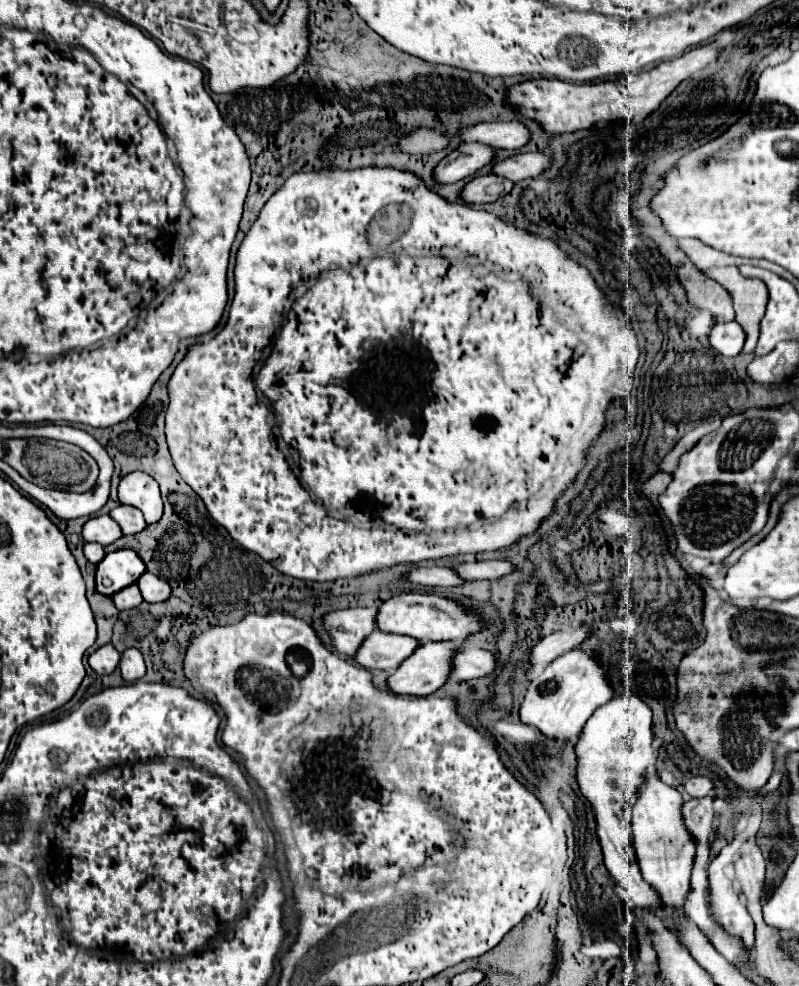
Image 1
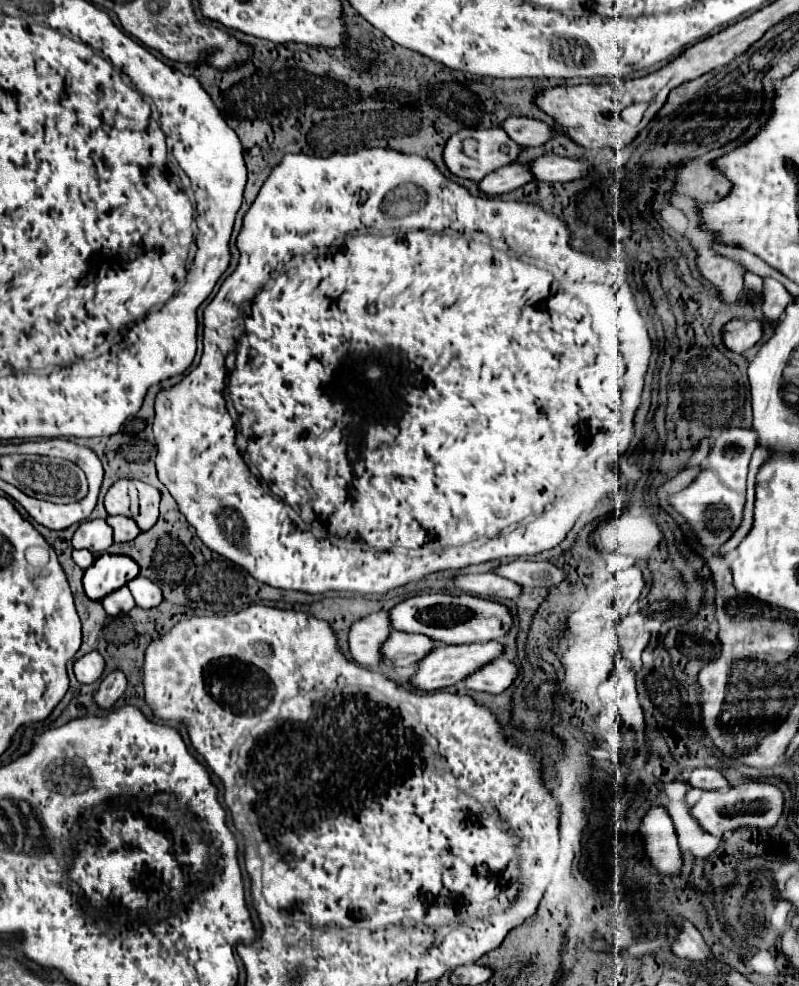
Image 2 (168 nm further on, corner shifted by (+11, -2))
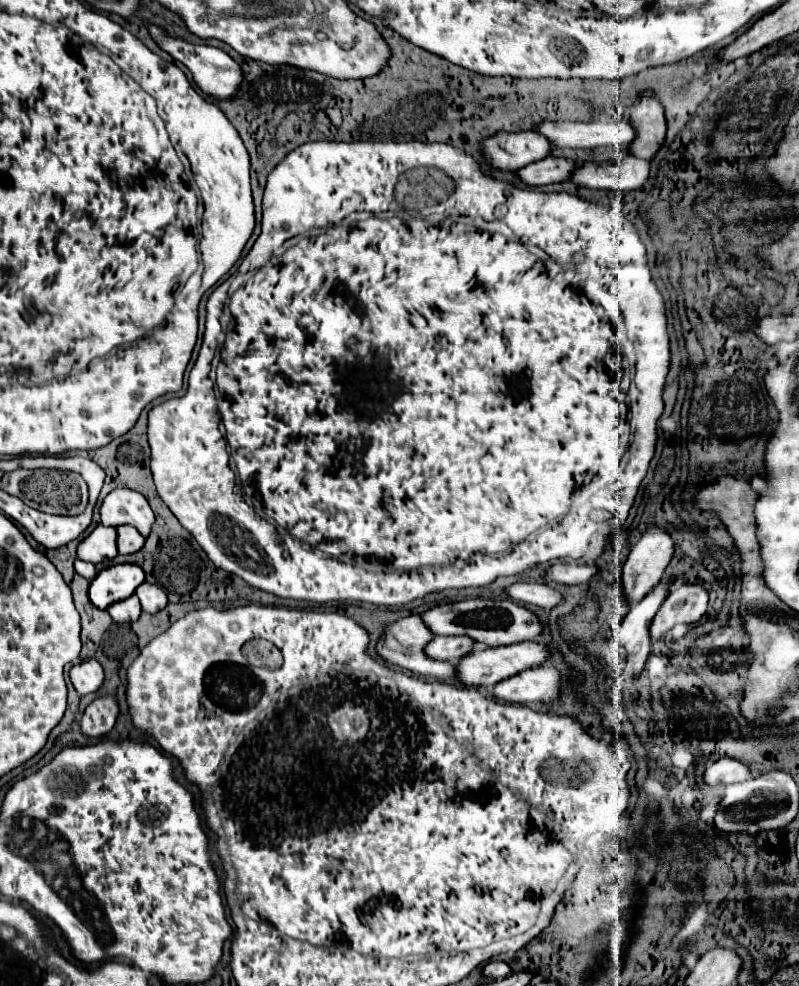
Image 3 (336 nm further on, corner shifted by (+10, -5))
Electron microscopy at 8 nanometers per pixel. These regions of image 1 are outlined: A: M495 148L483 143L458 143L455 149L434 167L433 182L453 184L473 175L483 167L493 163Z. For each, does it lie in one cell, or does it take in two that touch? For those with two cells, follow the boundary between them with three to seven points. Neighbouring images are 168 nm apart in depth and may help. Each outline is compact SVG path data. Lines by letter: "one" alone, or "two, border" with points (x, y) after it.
A: one

